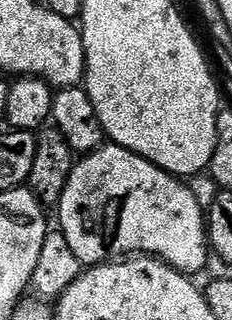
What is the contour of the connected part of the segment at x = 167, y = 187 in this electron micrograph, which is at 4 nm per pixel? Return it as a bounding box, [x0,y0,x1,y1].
[55,142,211,274]

